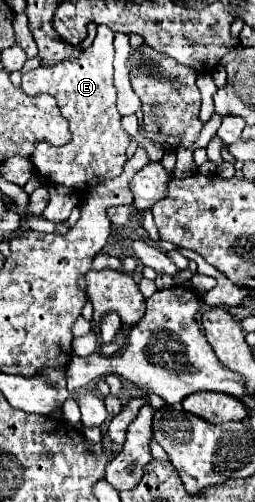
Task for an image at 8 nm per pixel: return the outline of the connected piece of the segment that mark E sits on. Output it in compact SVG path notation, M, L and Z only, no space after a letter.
M109 26L97 28L97 38L81 58L59 62L55 68L37 68L23 76L21 88L29 96L51 94L57 100L61 114L69 120L71 138L65 146L53 146L41 140L31 154L31 164L41 178L81 194L123 172L127 160L125 150L131 140L121 128L121 114L115 106L113 30Z

